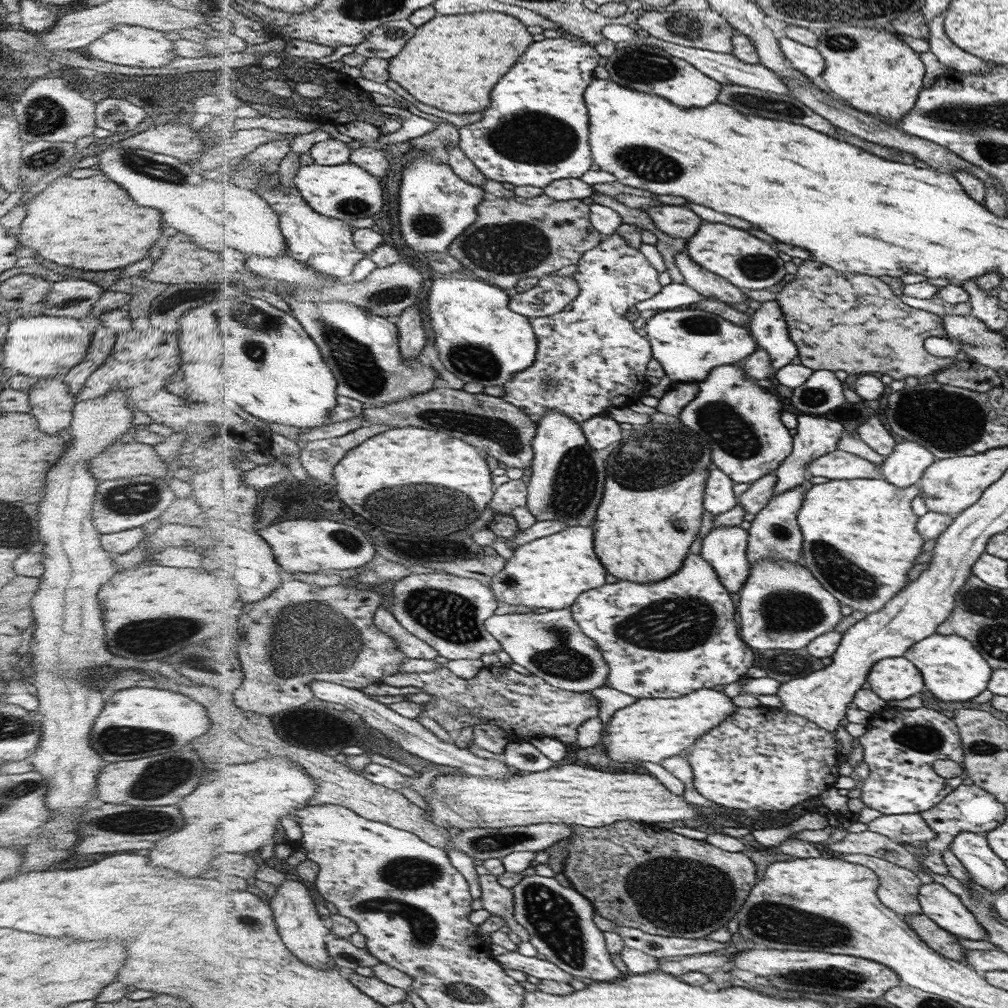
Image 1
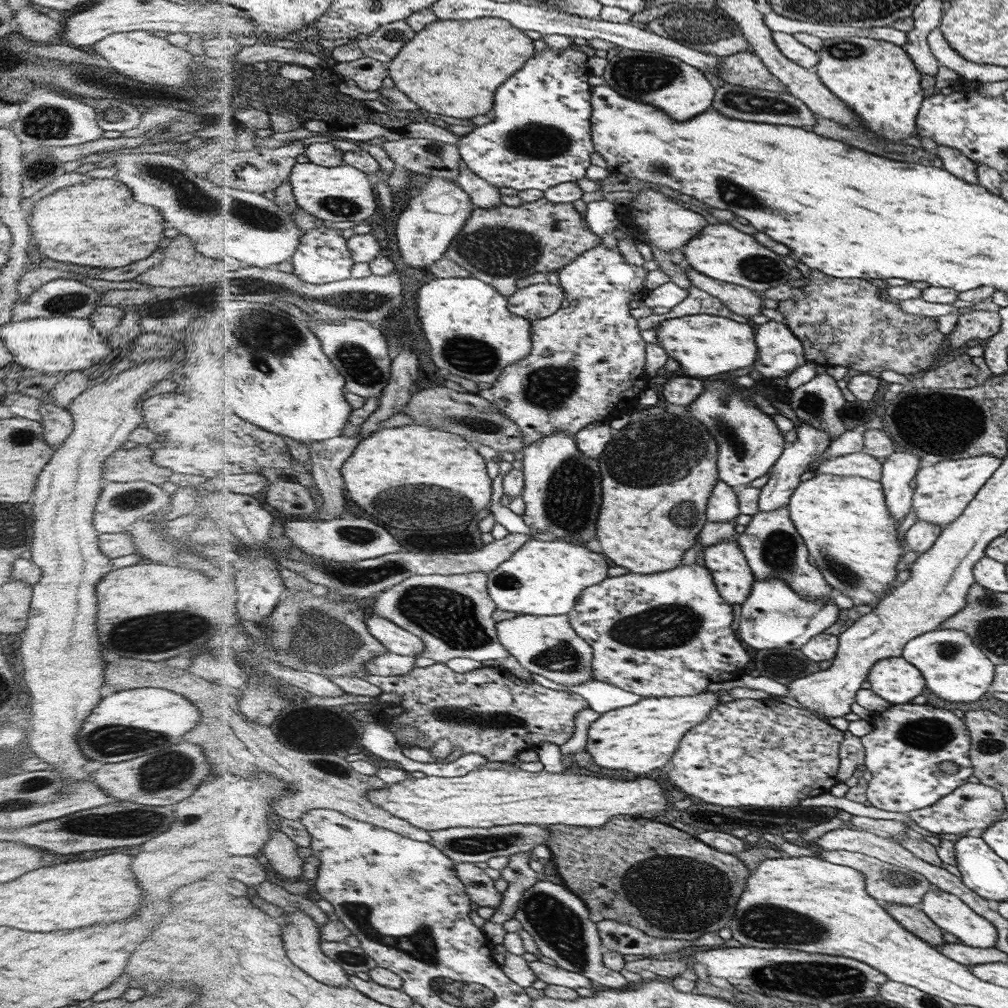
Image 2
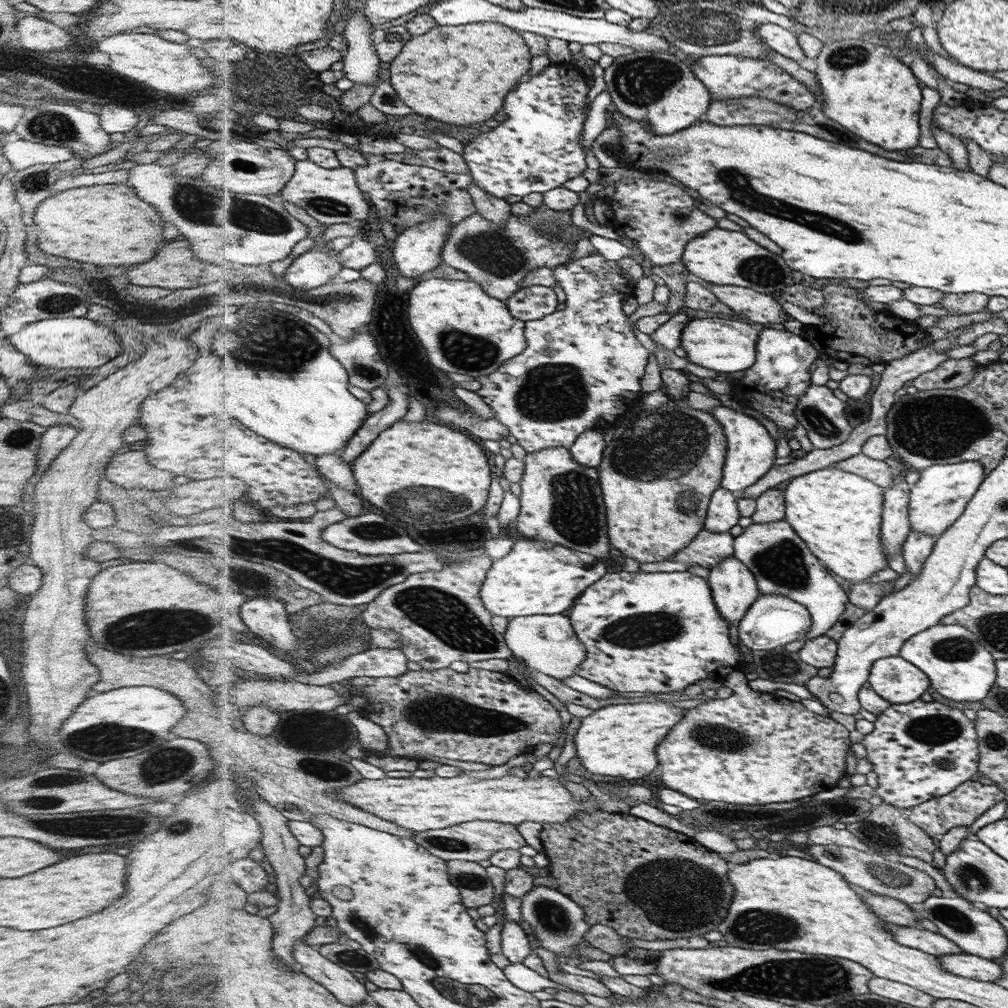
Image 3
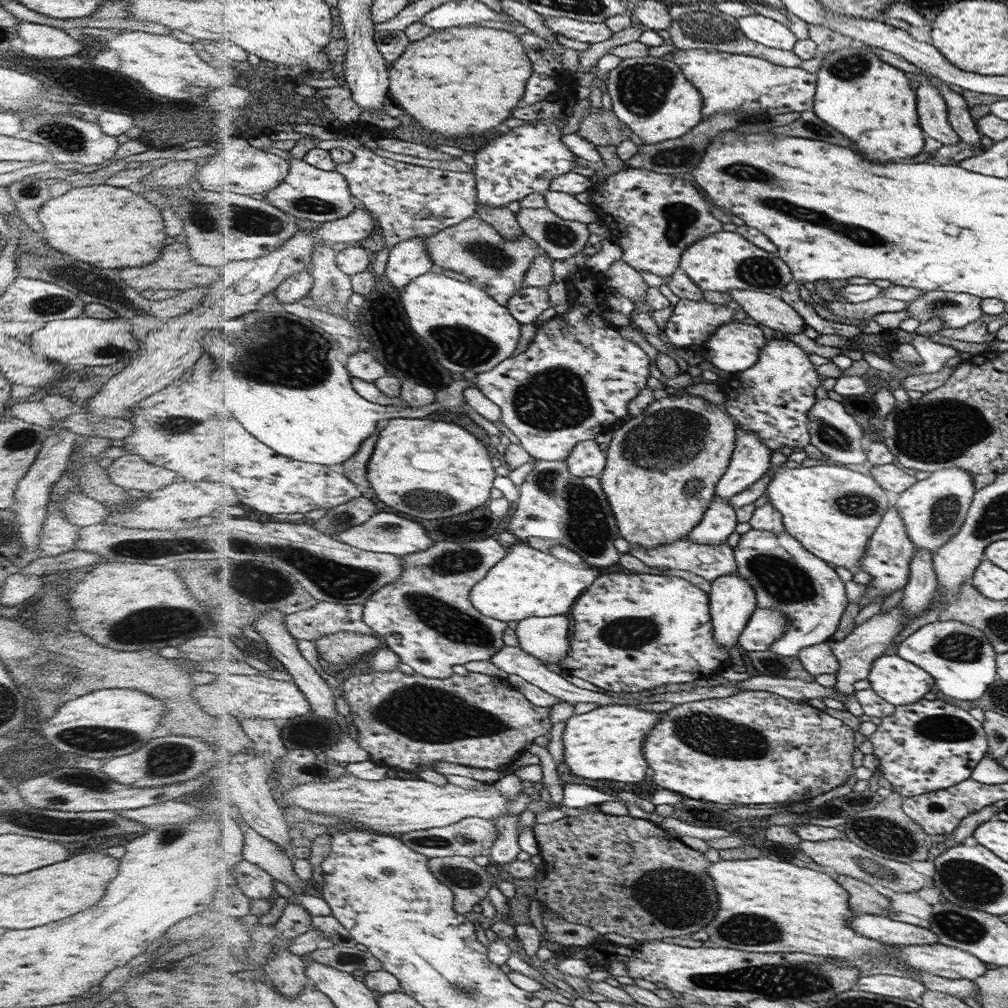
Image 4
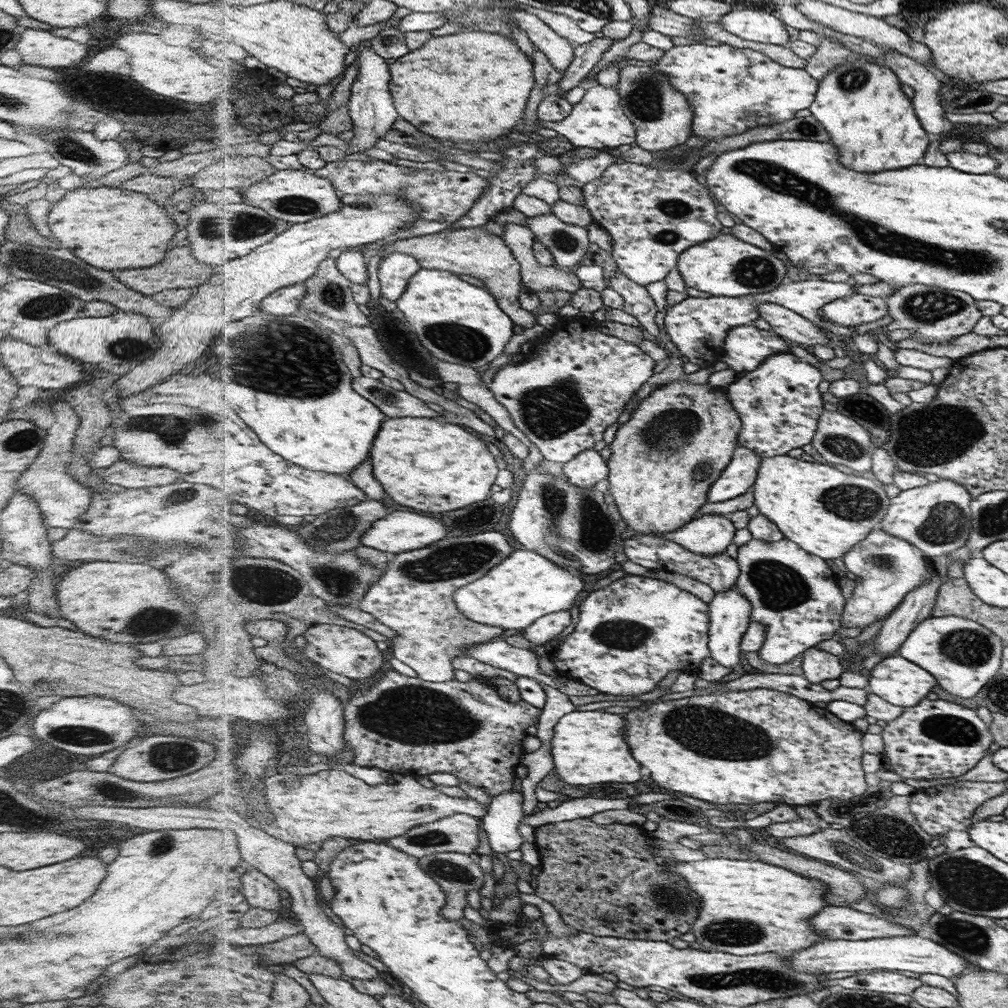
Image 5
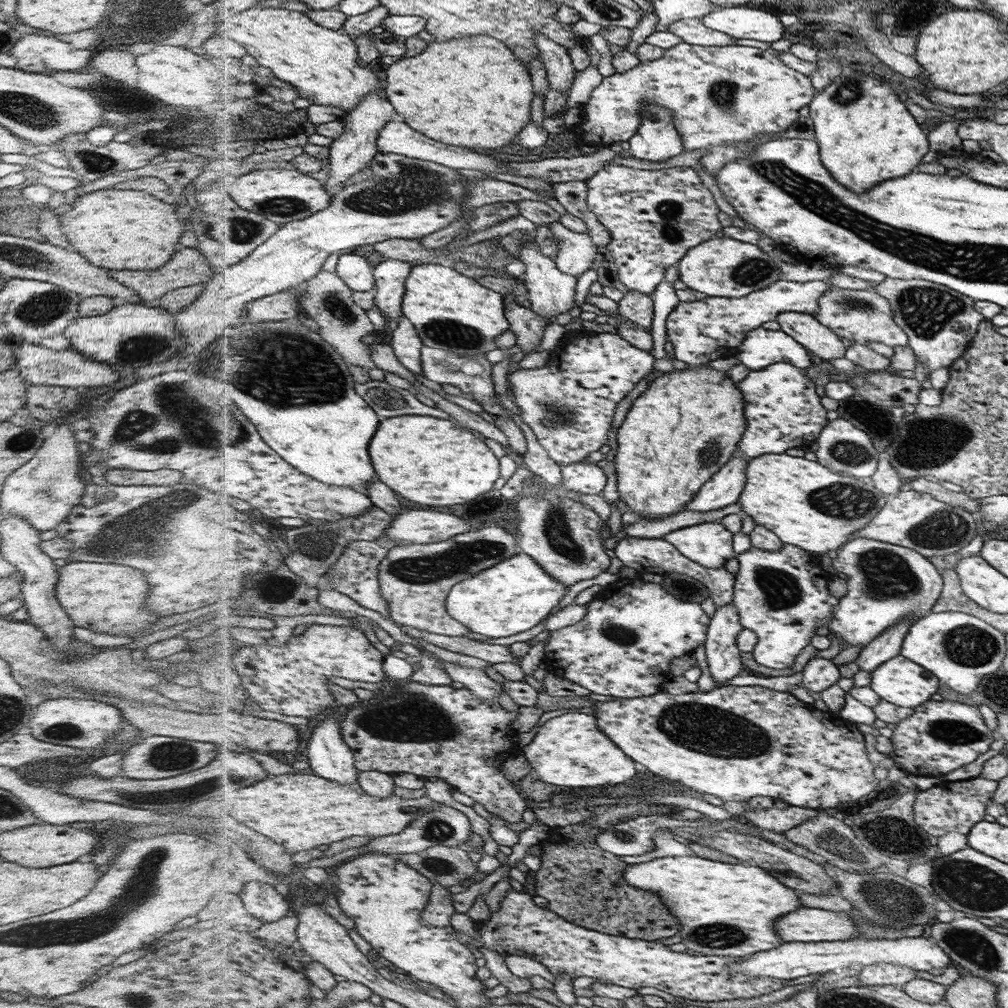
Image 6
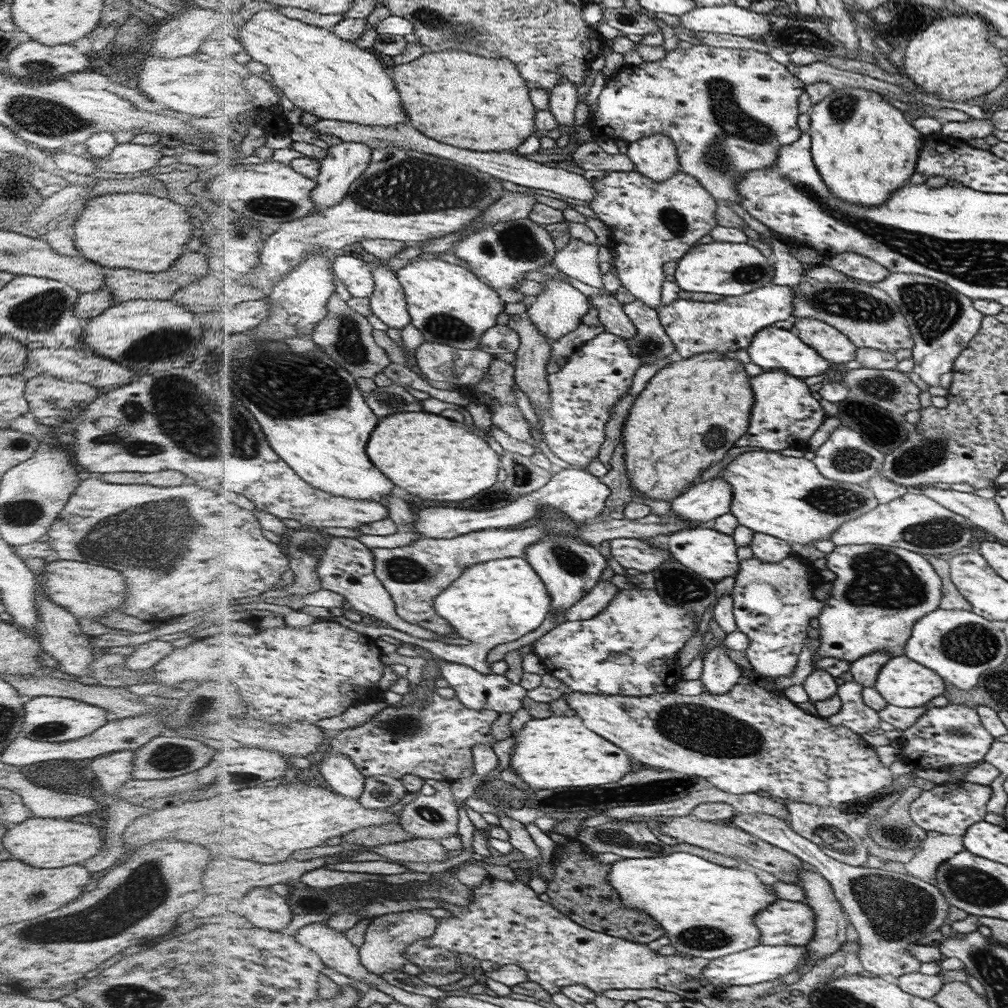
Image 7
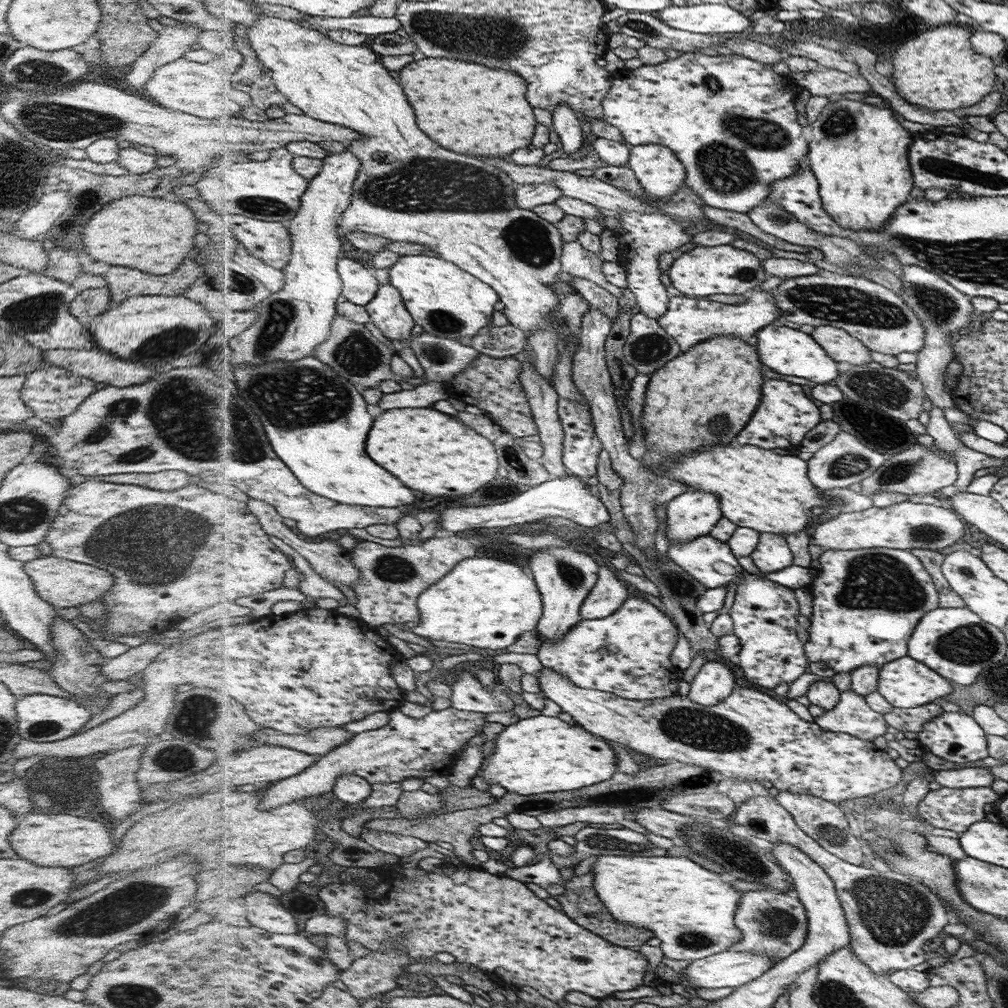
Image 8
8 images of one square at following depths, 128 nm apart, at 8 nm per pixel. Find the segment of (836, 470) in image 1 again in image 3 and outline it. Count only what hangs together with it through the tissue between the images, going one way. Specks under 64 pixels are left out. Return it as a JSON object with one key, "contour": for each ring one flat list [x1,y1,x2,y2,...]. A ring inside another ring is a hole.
{"contour":[[861,453,835,465,836,469,863,475,864,478,871,479,872,482,879,484,884,490,890,489,895,483,895,476,886,462,868,458]]}

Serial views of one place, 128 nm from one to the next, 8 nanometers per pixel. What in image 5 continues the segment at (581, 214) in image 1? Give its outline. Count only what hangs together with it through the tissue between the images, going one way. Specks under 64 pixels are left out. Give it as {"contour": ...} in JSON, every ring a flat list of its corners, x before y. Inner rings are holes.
{"contour":[[486,225,442,231,433,235,398,240,390,244,390,252,401,252,420,259,423,268,432,270,450,270,458,275,468,274,482,280,485,289,491,291,499,306,518,326,532,328,537,319,531,312,519,307,519,294,524,291,522,285,522,267,502,237,490,234]]}

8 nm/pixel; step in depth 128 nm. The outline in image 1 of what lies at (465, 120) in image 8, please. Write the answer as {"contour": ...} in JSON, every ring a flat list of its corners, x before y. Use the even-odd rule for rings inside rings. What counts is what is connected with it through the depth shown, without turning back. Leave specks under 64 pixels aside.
{"contour":[[482,11,438,15,418,29,404,51,391,61,391,78,421,103,453,112,482,112,491,104,490,90,523,57,532,34,518,18,503,12]]}

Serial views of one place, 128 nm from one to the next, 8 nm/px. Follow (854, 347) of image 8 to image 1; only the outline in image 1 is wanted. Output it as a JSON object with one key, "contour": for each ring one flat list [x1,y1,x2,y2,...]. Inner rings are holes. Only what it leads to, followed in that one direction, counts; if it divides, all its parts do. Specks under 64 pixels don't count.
{"contour":[[678,253,675,263,684,277,682,282,707,298,730,304,750,302,743,289,696,264,688,254]]}

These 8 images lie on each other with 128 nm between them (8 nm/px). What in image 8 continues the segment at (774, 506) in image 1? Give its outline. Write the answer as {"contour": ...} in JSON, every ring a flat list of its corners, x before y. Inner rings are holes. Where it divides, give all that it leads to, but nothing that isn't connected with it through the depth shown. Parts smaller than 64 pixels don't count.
{"contour":[[751,573,743,576,736,586,735,600,728,613,734,623,733,633,741,644,734,660,752,684,774,689,780,682,790,685,804,674,808,662,802,642,796,636,796,597,790,587]]}

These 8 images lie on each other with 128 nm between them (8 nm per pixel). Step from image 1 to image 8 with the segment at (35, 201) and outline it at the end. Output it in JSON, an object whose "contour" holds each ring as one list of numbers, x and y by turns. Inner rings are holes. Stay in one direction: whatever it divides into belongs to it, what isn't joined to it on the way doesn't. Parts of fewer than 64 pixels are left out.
{"contour":[[130,195,112,200,96,212,84,226,82,242,94,260,104,260,112,266,130,266,150,274,170,274,192,250,194,236,196,218,183,202,171,197]]}

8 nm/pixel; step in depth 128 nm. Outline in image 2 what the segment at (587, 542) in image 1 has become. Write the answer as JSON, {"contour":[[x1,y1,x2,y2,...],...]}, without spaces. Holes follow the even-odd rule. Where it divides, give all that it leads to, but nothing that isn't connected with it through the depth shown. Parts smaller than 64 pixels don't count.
{"contour":[[539,537,525,542,500,566,487,573,487,589,498,608,518,615,567,615,578,604,579,597,588,586,600,584,608,578,608,563,600,553,591,551,587,544,573,543,560,538]]}

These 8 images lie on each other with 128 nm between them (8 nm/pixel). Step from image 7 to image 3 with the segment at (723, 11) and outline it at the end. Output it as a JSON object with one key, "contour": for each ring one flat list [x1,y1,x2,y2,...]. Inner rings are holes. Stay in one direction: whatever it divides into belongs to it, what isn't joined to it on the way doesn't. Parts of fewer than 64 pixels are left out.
{"contour":[[759,24,756,27,756,34,768,49,779,53,782,57,796,62,806,59,795,33,777,24]]}

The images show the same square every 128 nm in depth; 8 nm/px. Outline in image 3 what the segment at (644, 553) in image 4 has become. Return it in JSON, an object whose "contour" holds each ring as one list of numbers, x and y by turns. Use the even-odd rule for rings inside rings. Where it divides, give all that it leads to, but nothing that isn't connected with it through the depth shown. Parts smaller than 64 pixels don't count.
{"contour":[[701,532,688,546,679,550,673,558,674,562,684,562,690,566,711,568,722,559,733,554,735,538,730,532]]}

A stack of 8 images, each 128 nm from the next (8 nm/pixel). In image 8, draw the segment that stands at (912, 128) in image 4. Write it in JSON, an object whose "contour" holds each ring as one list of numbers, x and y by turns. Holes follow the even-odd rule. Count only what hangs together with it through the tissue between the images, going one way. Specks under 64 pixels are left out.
{"contour":[[832,96,835,101,829,101,820,113,820,116,810,124,810,150,808,151,808,162,819,181,819,196,823,200,823,207,836,219,842,226,852,230,875,230,882,229,887,222,894,216,894,210,900,208,908,200,908,194,912,190,912,173,910,163,910,146,912,142,912,132,902,128,899,120,894,120,893,110,885,104,868,104,858,100,839,99,840,96]]}

